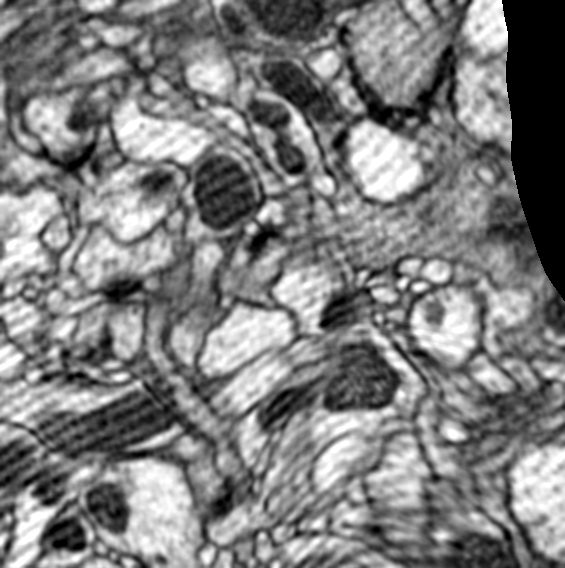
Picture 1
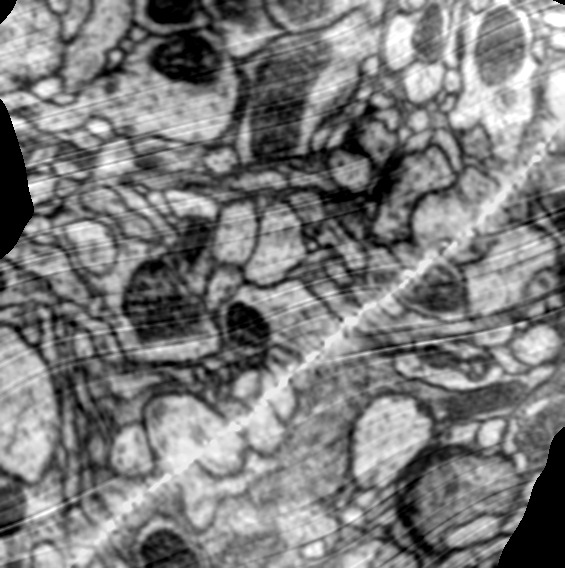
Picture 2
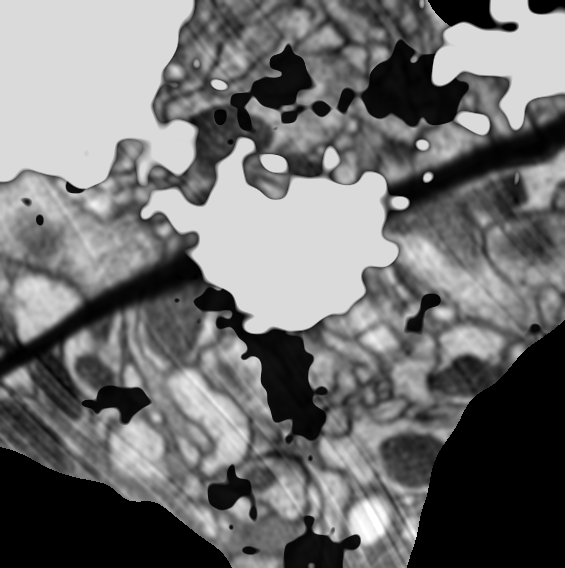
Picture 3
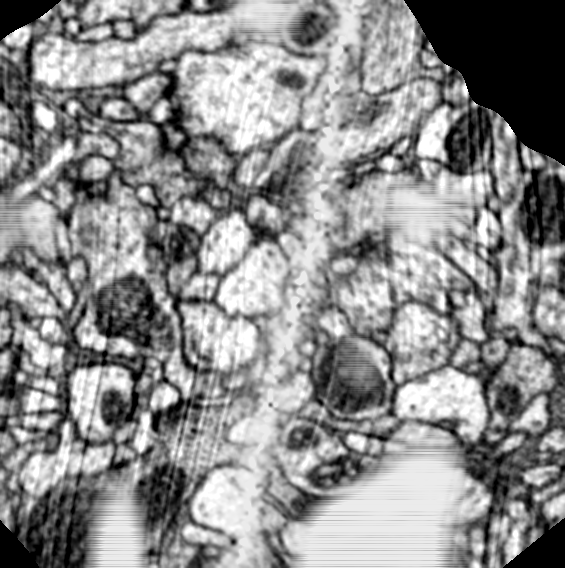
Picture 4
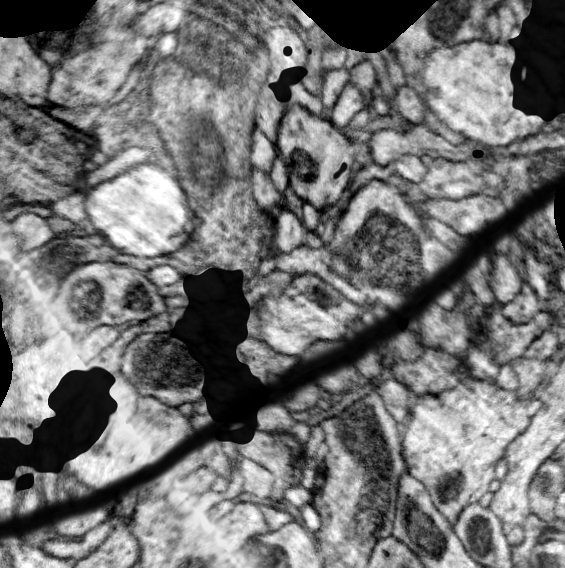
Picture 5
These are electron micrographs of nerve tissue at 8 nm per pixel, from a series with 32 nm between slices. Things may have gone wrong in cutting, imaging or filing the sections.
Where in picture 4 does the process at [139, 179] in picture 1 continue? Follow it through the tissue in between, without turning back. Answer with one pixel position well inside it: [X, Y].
[421, 336]

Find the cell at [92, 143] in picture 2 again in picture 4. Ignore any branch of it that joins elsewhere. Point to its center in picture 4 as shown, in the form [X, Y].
[140, 93]

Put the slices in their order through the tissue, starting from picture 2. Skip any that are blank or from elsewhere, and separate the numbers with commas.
2, 1, 3, 5, 4

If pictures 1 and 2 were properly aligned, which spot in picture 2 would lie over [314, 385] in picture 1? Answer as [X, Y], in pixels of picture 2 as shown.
[186, 263]

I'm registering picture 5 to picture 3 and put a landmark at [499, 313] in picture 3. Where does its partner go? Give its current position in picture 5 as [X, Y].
[337, 565]

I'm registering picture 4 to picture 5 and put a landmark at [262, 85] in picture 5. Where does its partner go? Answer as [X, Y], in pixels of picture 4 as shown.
[84, 476]

